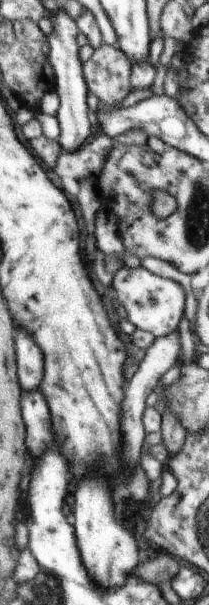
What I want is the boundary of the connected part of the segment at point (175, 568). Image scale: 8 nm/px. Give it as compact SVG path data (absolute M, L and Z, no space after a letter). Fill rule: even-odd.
M160 554L155 559L147 559L145 563L136 565L136 569L130 573L138 581L143 583L171 582L180 573L180 565L169 554Z

